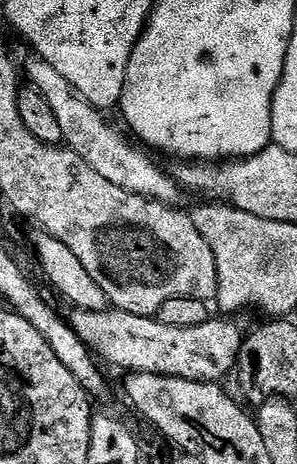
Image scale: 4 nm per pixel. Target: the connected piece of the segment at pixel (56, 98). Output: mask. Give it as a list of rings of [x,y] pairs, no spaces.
[[[31,56],[27,62],[25,78],[30,85],[35,87],[43,99],[53,108],[57,116],[57,124],[61,124],[61,136],[66,149],[77,152],[93,172],[105,176],[109,184],[117,184],[117,188],[125,188],[125,192],[133,192],[137,196],[151,198],[154,202],[164,202],[166,206],[178,207],[181,187],[170,173],[161,170],[134,141],[126,142],[109,123],[104,115],[90,106],[85,99],[49,64],[44,58]]]

